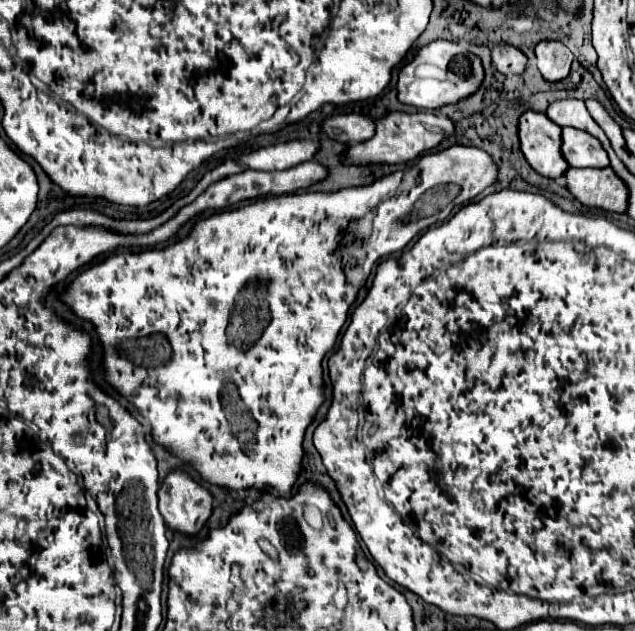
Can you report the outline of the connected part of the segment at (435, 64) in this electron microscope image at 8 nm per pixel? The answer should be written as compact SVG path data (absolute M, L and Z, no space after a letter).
M433 41L425 47L421 47L419 53L415 55L415 59L411 63L407 63L399 73L397 99L405 105L413 105L413 107L419 107L419 109L439 109L443 105L457 103L459 99L473 95L483 81L481 61L479 59L469 59L469 63L471 63L471 75L469 77L457 75L449 69L449 63L457 55L467 55L467 51L469 49L465 45L453 43L453 41Z

